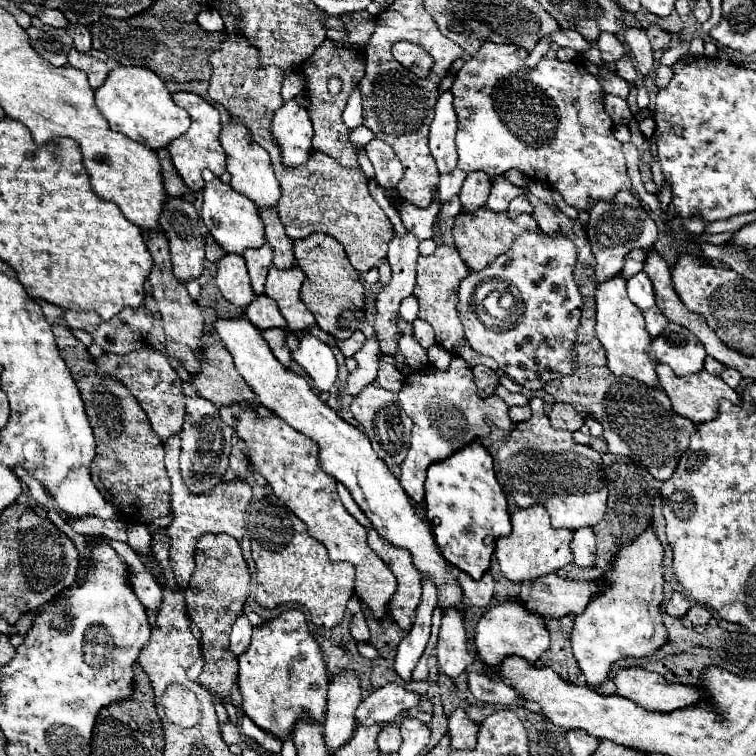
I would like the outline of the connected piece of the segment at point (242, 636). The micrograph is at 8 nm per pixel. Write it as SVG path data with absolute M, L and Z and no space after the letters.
M241 614L237 618L237 622L233 624L233 630L231 630L231 640L229 640L229 652L233 656L241 656L247 648L249 648L249 640L251 640L251 624L247 620L245 614Z

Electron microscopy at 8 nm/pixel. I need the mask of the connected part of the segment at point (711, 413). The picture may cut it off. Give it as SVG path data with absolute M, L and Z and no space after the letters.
M657 364L657 376L659 376L659 382L661 382L663 390L671 398L673 410L677 414L681 414L681 416L687 416L697 426L703 424L703 422L709 422L709 420L717 418L717 414L719 414L719 400L721 398L727 398L733 404L741 404L741 396L731 386L727 386L719 376L713 376L713 374L705 372L705 370L681 378L681 376L675 376L673 370L667 364Z

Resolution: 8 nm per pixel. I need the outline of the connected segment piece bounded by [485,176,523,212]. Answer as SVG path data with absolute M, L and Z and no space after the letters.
M499 176L491 188L491 194L489 194L489 200L485 204L485 208L493 210L493 212L505 212L509 202L523 194L523 188L513 186L509 180L505 180L503 176Z

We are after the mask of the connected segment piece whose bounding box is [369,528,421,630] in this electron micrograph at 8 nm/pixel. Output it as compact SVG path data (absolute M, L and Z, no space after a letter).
M375 528L369 530L369 546L385 560L397 578L397 592L389 600L389 612L403 630L409 630L421 598L421 574L411 560L411 552L389 544Z

